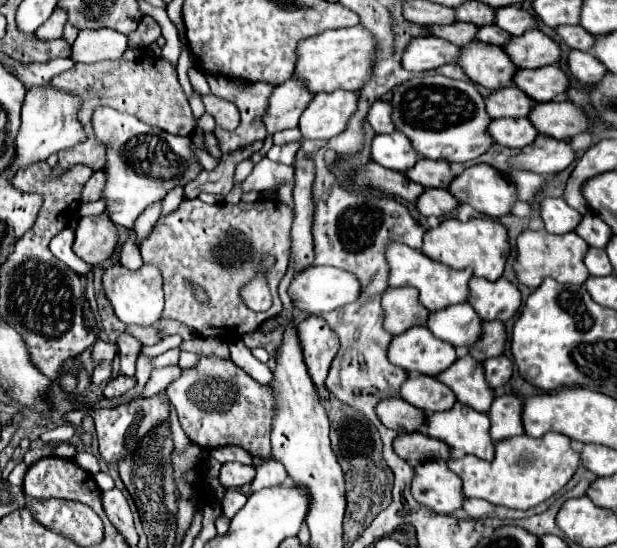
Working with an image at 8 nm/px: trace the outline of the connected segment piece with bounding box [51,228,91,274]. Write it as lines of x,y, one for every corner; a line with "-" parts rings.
65,228
63,232
59,232
59,236
55,236
55,240
51,240
51,252
59,260
63,260
69,268
73,268
77,274
87,274
91,270
91,264
87,264
79,256
75,256
73,240
75,240
75,230

